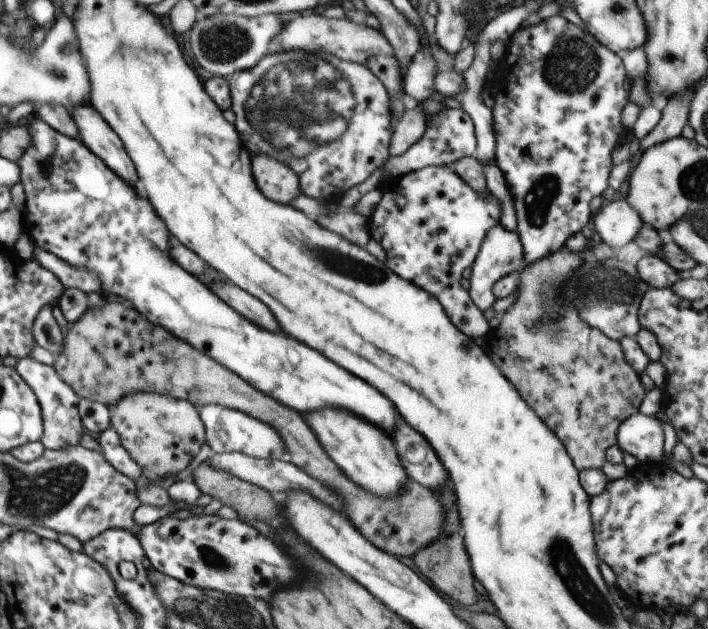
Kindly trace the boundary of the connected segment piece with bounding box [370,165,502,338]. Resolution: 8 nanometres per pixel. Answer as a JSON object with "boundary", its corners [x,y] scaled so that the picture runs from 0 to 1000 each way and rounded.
{"boundary":[[[630,262],[602,264],[578,273],[571,280],[565,280],[565,283],[555,285],[552,289],[547,289],[545,296],[541,296],[540,315],[535,318],[535,323],[531,326],[531,331],[523,347],[523,367],[524,378],[535,385],[537,391],[540,391],[540,394],[545,399],[545,423],[548,423],[556,436],[562,436],[565,442],[576,445],[582,448],[582,452],[590,453],[596,458],[596,461],[602,461],[602,464],[614,471],[616,477],[619,477],[629,491],[630,499],[636,506],[636,512],[638,512],[643,520],[647,520],[647,525],[653,525],[658,534],[664,534],[664,537],[684,537],[691,526],[689,510],[686,510],[682,499],[684,493],[675,490],[675,486],[667,480],[662,463],[650,453],[650,445],[653,445],[653,440],[658,436],[657,429],[660,426],[665,426],[669,420],[681,383],[686,378],[689,367],[694,362],[698,362],[701,356],[706,355],[708,343],[709,331],[706,331],[706,321],[703,321],[703,315],[701,315],[695,305],[686,302],[684,308],[672,307],[661,293],[658,293],[658,289],[655,289],[655,286],[653,286],[653,283],[650,283],[650,280],[647,280],[647,277],[644,277],[644,273],[638,272],[636,266]]]}

